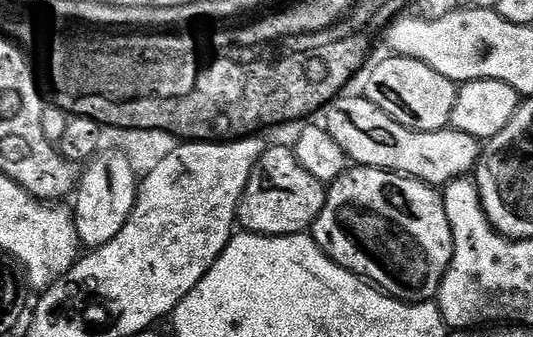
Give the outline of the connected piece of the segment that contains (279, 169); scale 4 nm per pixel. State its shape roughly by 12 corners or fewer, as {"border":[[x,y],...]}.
{"border":[[290,144],[264,148],[237,221],[307,233],[327,202]]}

